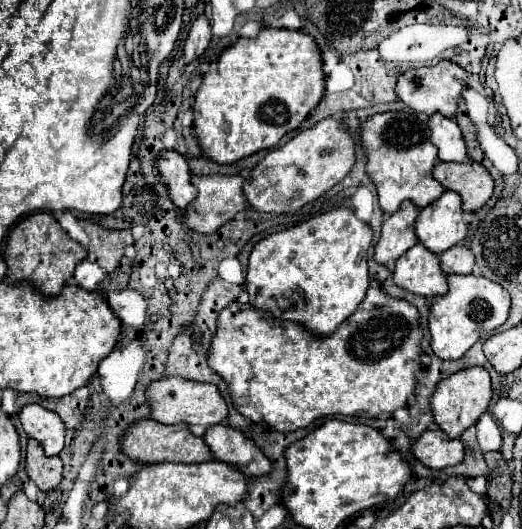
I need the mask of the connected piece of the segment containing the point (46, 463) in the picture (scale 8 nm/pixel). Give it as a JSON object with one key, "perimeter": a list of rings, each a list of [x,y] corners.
{"perimeter":[[[29,439],[27,457],[25,457],[25,473],[31,481],[37,483],[41,491],[51,491],[61,483],[63,463],[59,457],[47,457],[43,453],[43,447],[35,439]]]}

